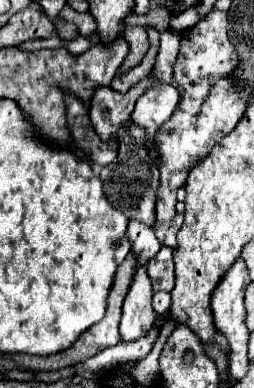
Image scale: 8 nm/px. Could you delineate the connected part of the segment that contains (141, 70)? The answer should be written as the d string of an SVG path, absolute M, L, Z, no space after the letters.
M147 26L146 32L150 43L147 54L135 68L112 80L110 87L114 90L126 93L152 71L159 48L159 32L152 26Z

